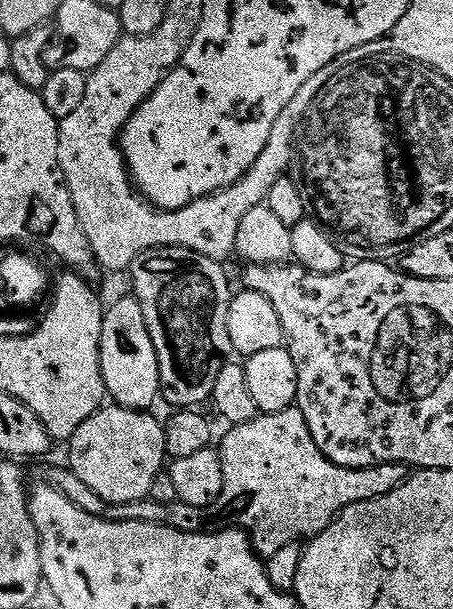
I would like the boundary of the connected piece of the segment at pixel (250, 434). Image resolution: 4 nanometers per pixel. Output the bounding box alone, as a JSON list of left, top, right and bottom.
[52,406,408,558]

